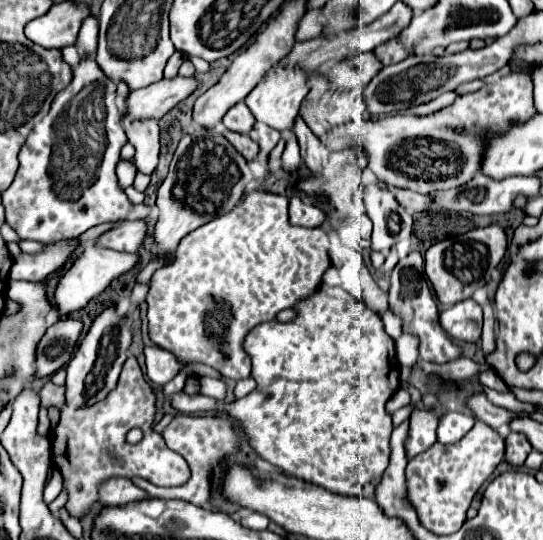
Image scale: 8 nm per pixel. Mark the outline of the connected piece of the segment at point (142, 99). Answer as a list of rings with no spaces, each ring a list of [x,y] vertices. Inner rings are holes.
[[[176,75],[172,79],[160,79],[148,87],[136,89],[130,93],[128,117],[164,117],[172,107],[190,97],[198,89],[196,75],[182,77]]]

